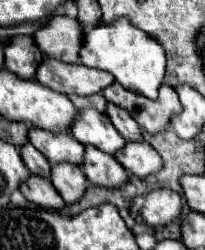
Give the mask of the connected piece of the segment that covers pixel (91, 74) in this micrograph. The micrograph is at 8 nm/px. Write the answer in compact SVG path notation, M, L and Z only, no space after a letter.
M43 56L35 74L37 82L61 92L91 96L113 84L113 76L103 70L91 70L83 64L63 64L61 60Z

